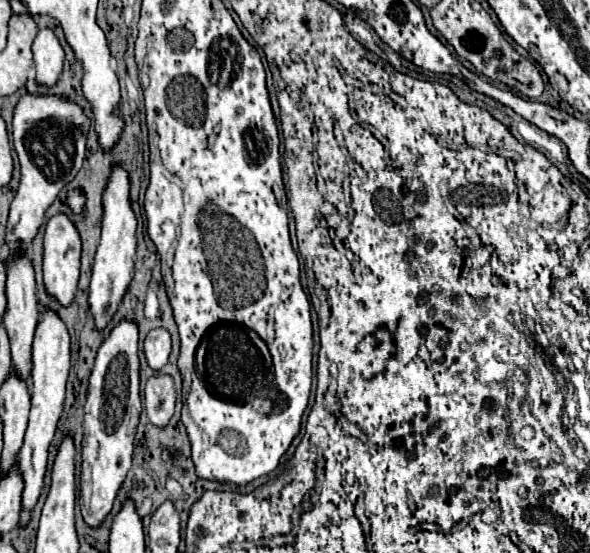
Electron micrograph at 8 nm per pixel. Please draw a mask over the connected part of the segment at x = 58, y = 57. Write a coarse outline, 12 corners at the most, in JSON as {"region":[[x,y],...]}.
{"region":[[50,28],[38,32],[32,52],[36,82],[54,86],[64,50]]}

